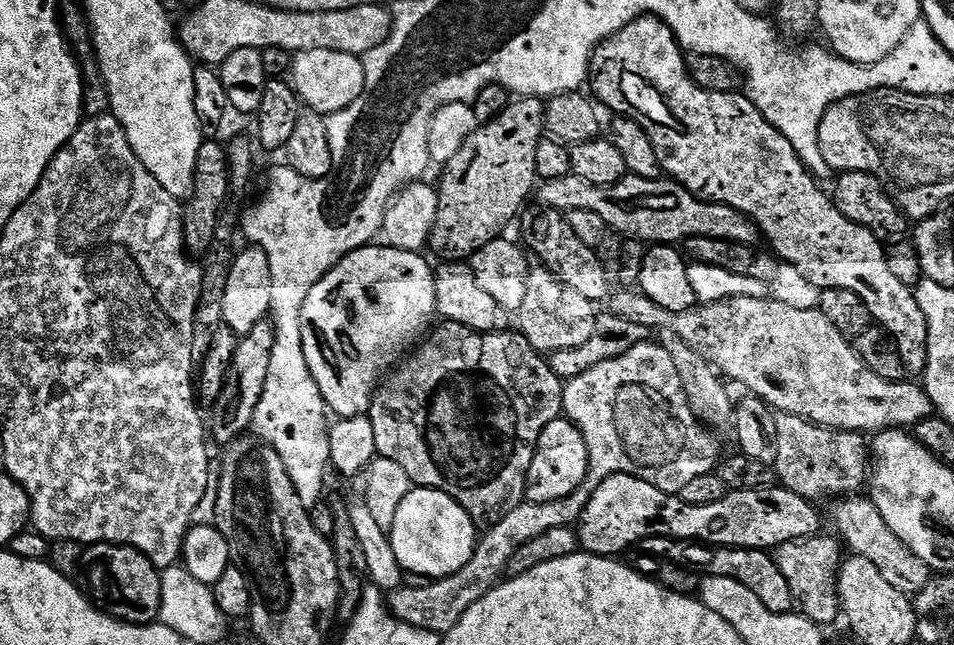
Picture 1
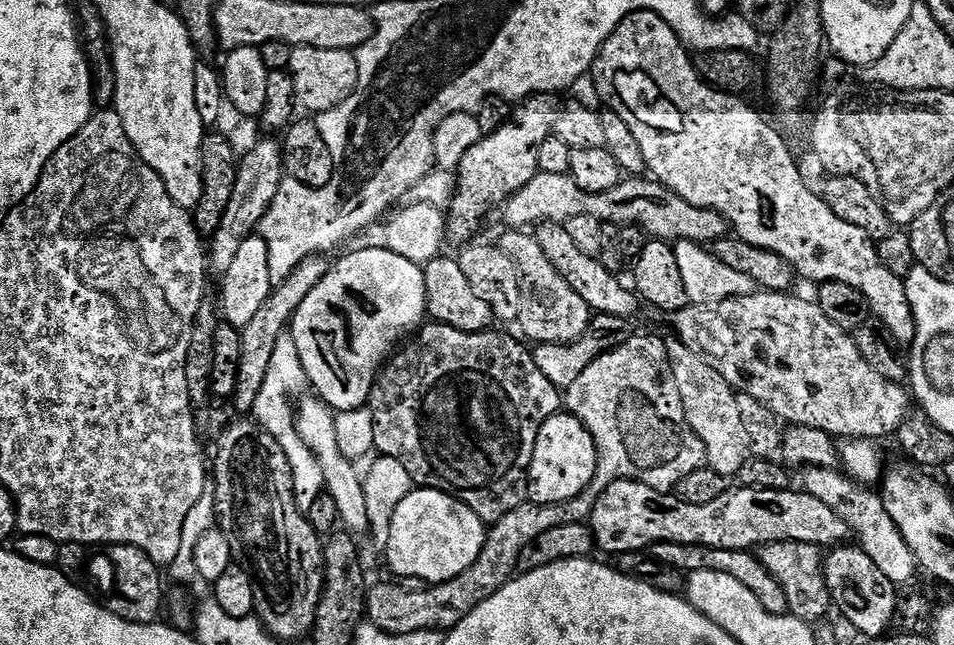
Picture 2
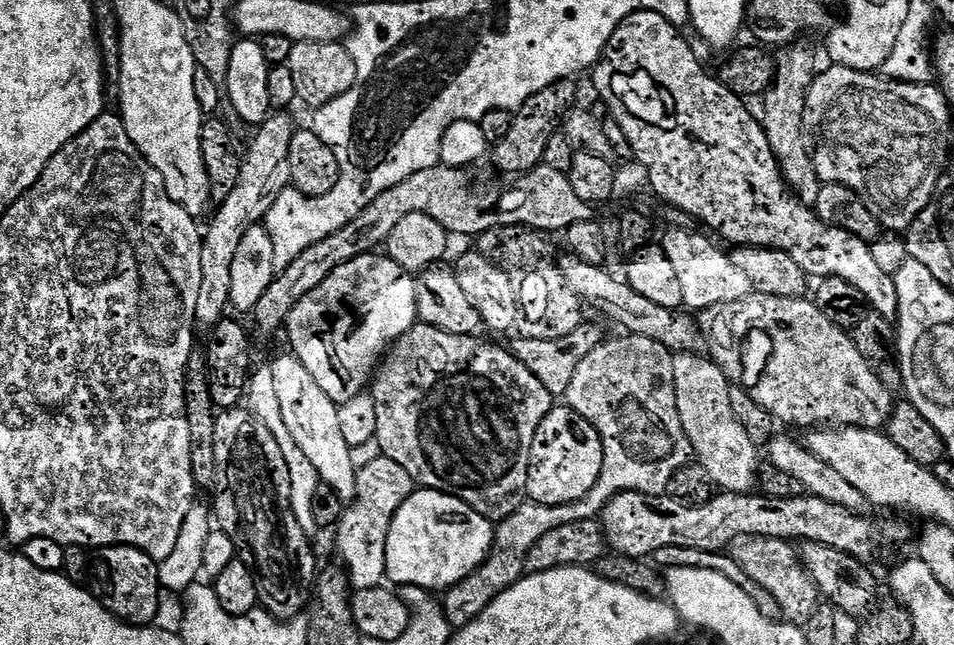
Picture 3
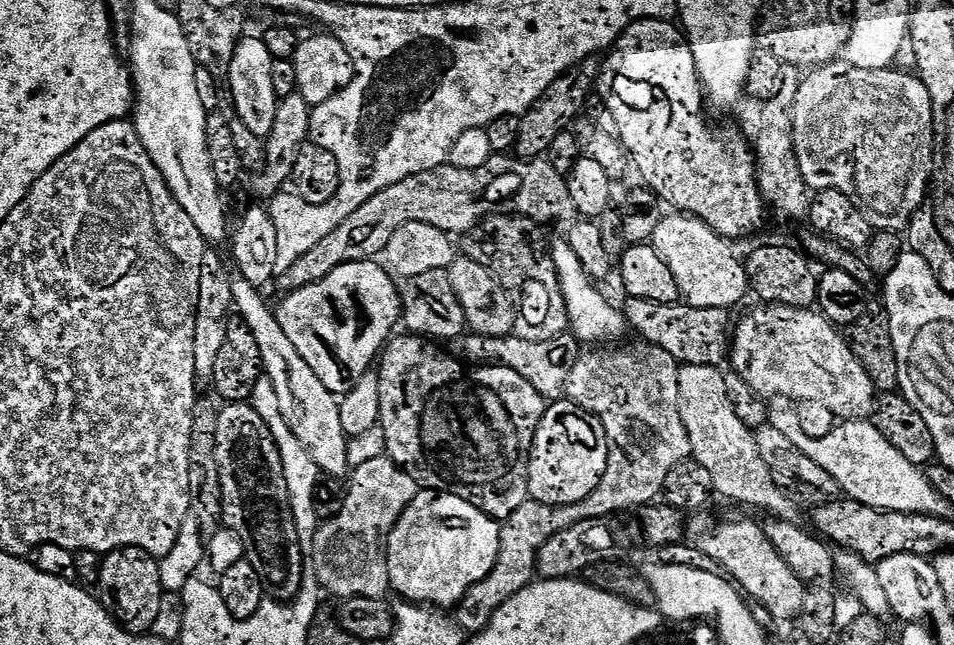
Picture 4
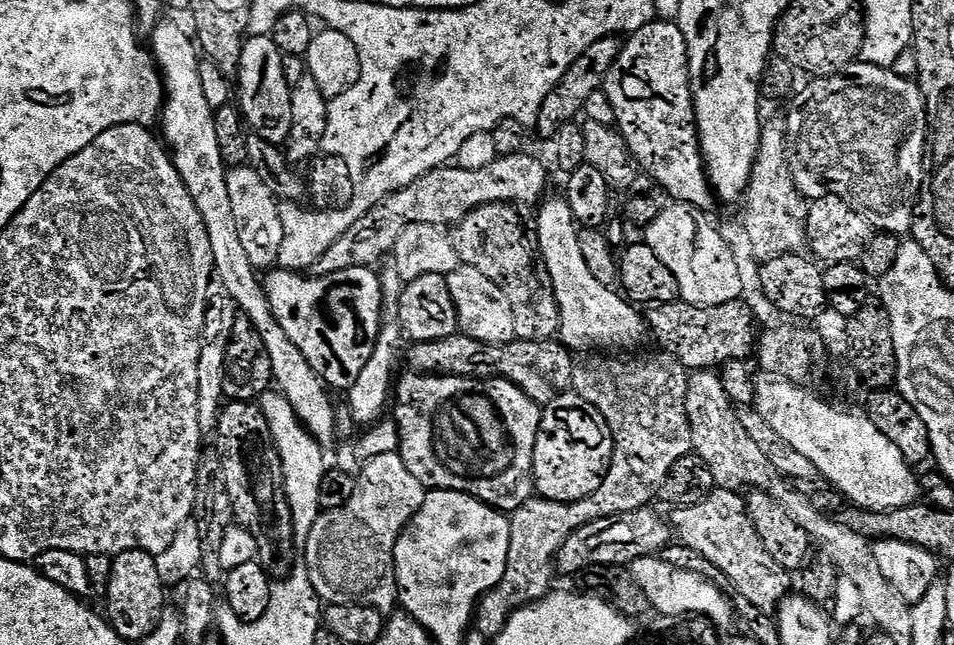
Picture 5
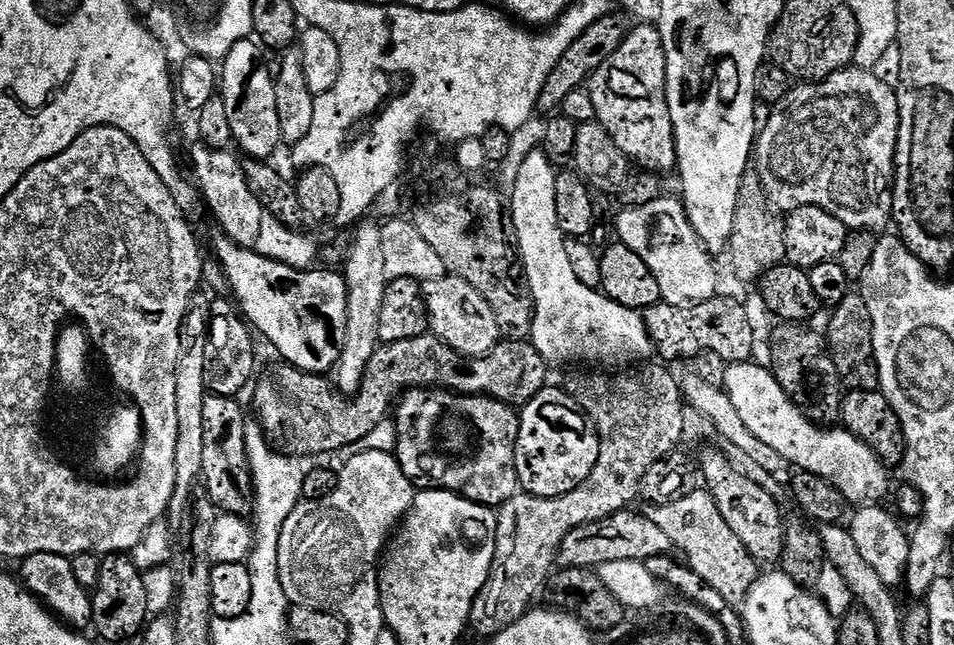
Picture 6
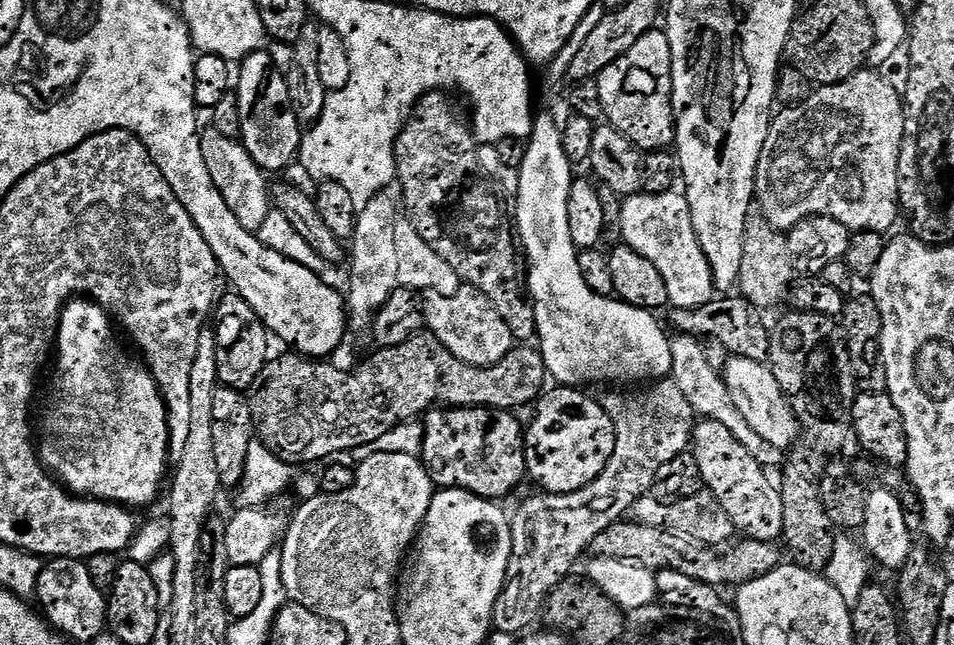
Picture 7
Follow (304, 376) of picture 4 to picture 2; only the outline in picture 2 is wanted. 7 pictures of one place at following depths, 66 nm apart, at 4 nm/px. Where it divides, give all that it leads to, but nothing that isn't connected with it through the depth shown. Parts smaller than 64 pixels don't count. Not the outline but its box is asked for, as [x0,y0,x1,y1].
[295,395,368,534]

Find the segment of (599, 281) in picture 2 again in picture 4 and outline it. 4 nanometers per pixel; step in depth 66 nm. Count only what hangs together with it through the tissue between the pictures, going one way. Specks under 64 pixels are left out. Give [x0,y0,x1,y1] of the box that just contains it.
[623,300,730,366]

